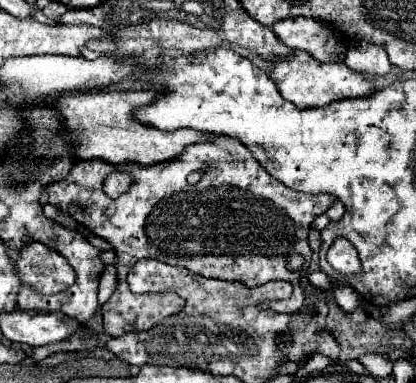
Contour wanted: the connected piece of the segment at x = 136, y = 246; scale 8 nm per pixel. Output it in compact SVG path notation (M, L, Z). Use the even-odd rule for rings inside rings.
M225 135L189 145L189 149L173 161L149 167L135 165L133 171L127 171L135 177L135 183L113 201L103 193L103 179L115 169L117 167L107 161L83 159L73 165L65 181L47 187L51 205L107 239L119 255L115 265L119 271L117 291L103 305L103 327L111 337L147 331L161 319L177 313L183 305L179 295L135 295L129 291L125 277L131 267L145 257L187 267L209 279L241 281L249 289L273 279L289 281L295 289L301 289L299 279L307 275L313 253L307 243L311 223L335 201L333 195L307 195L285 187L257 165L239 141ZM191 171L205 173L197 185L187 183L187 173ZM293 253L305 257L305 265L297 273L285 267L287 257Z

